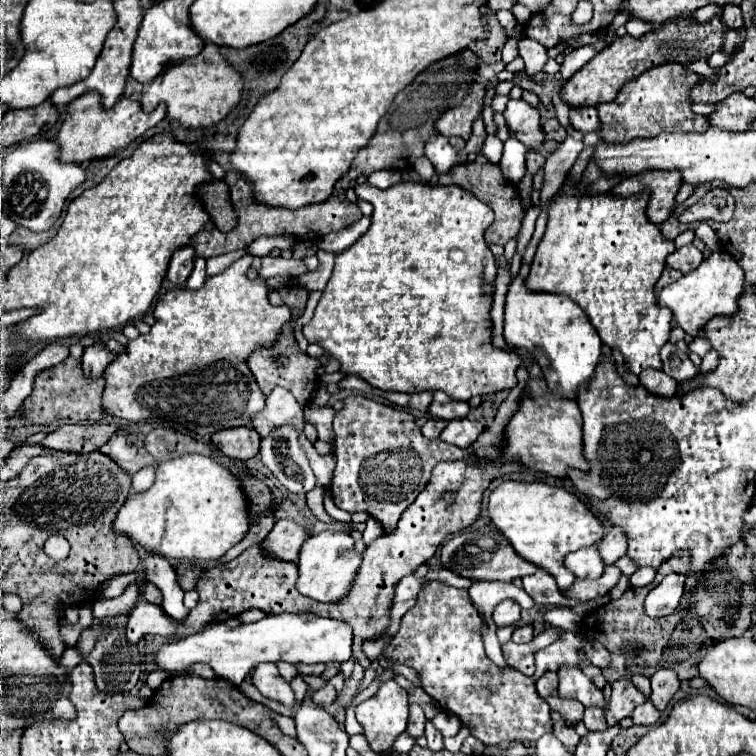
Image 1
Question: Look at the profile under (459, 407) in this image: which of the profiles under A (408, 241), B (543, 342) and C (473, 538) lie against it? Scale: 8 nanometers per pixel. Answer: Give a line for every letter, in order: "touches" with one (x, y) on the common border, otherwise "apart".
A: touches (450, 396)
B: apart
C: apart

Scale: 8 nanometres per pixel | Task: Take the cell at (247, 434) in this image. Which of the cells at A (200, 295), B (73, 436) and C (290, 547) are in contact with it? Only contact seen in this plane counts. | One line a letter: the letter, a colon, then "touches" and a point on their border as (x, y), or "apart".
A: touches (229, 427)
B: apart
C: apart

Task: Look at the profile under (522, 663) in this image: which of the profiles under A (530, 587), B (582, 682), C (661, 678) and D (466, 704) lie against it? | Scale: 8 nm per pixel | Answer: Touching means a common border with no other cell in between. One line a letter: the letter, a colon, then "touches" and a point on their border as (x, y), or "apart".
A: apart
B: apart
C: apart
D: touches (520, 671)

